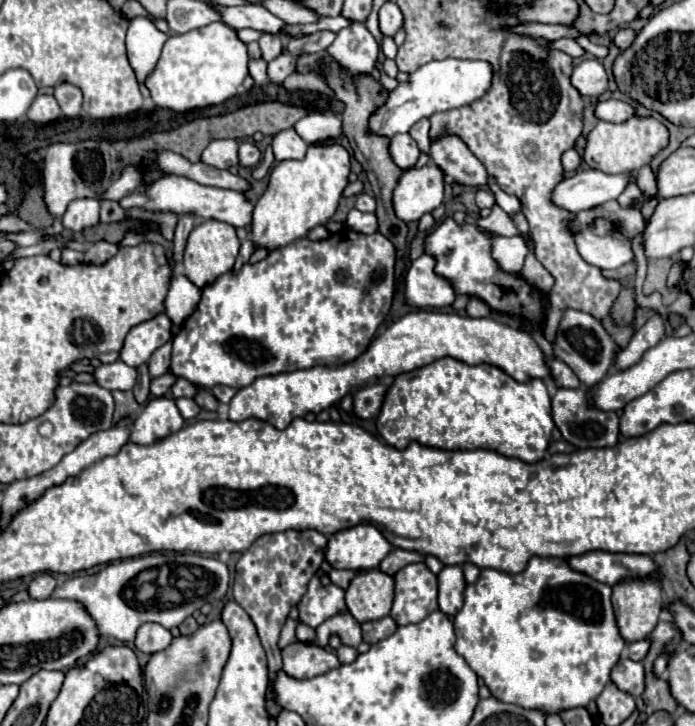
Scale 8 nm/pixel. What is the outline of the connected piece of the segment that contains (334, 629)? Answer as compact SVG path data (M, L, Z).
M338 614L324 621L316 628L316 638L313 641L314 645L325 647L326 641L329 640L332 634L340 636L342 644L358 648L358 644L362 642L362 630L360 624L350 616L350 614Z

